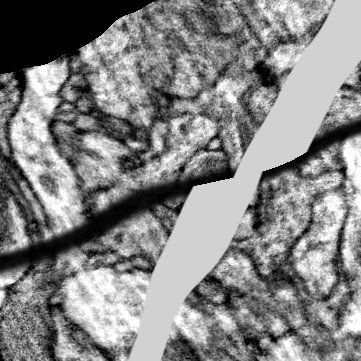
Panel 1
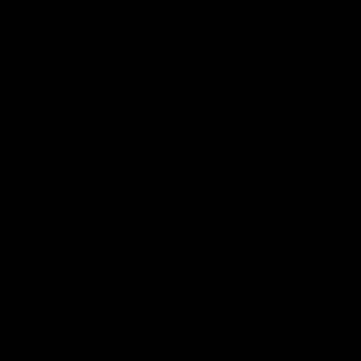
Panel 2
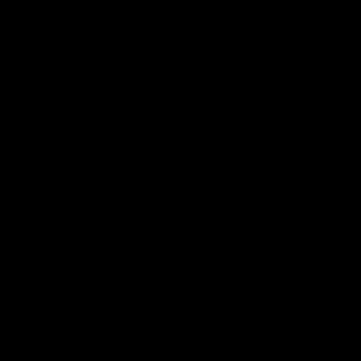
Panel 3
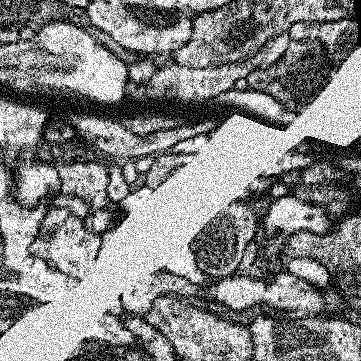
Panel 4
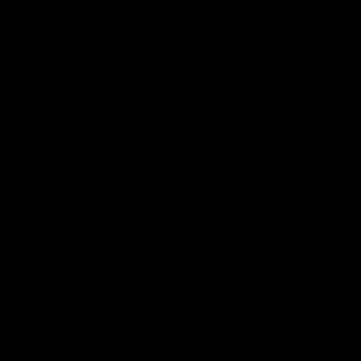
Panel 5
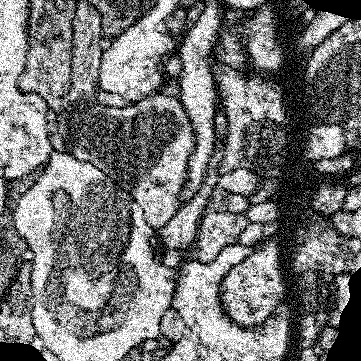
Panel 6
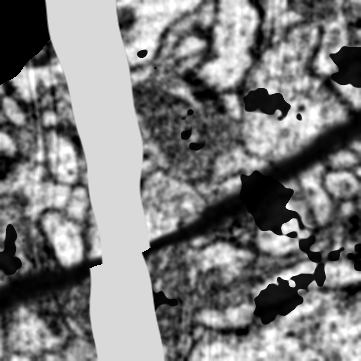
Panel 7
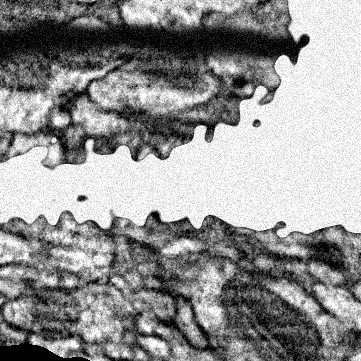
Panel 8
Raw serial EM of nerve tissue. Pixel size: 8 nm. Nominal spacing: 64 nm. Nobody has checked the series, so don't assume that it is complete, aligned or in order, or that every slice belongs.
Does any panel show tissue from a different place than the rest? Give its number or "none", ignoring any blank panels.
7

